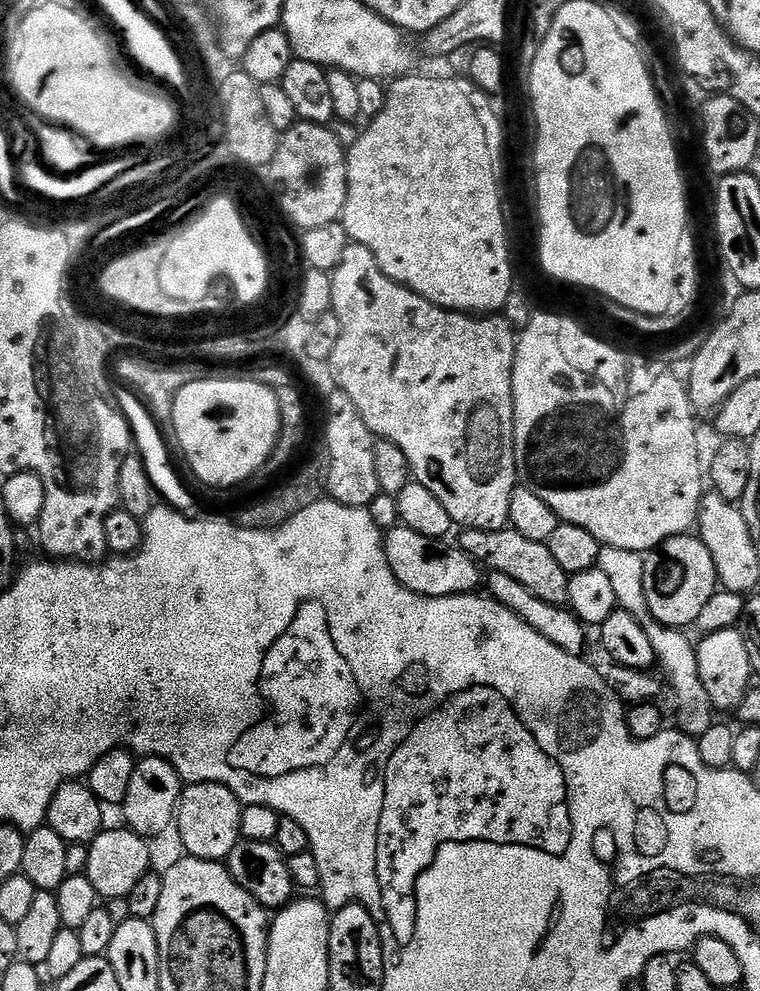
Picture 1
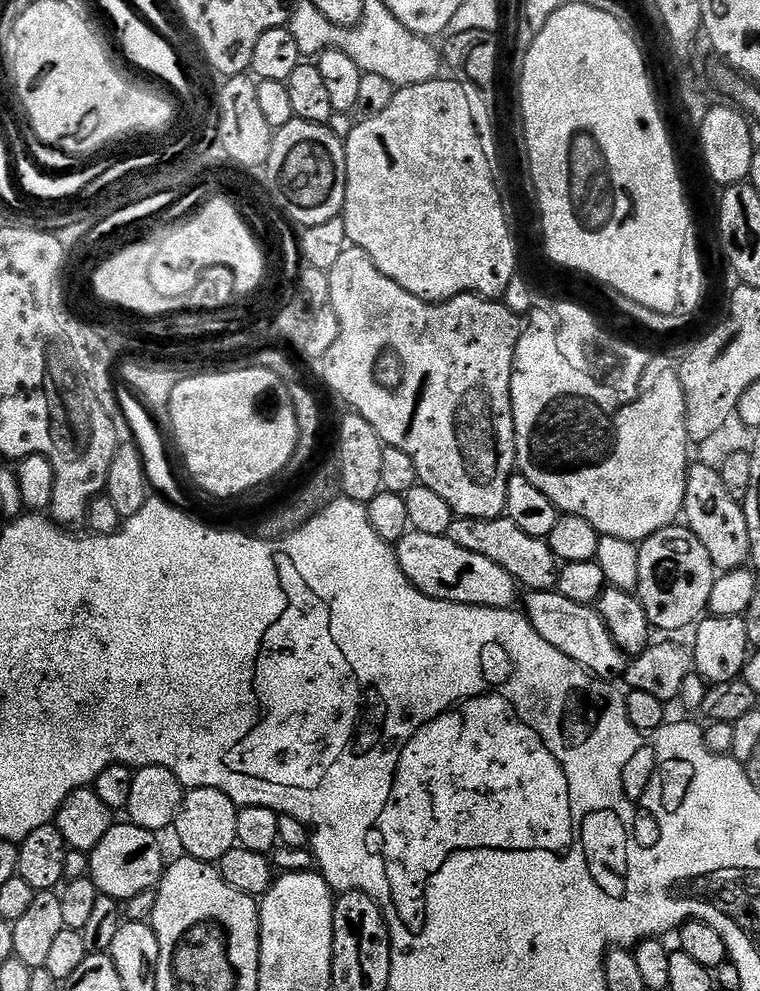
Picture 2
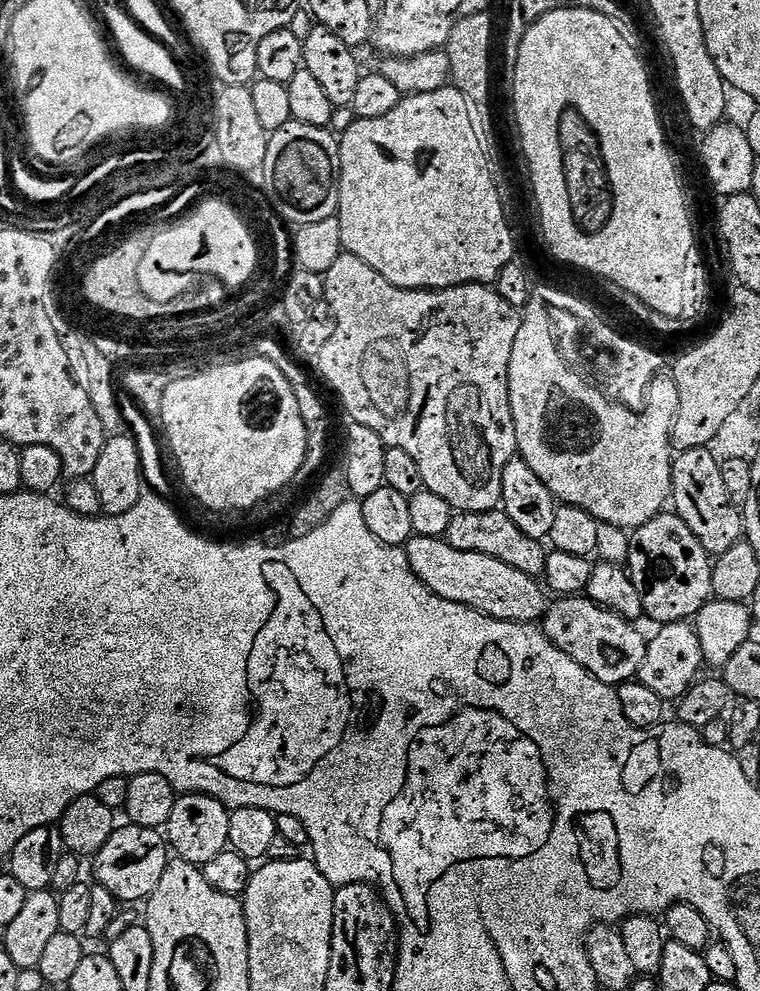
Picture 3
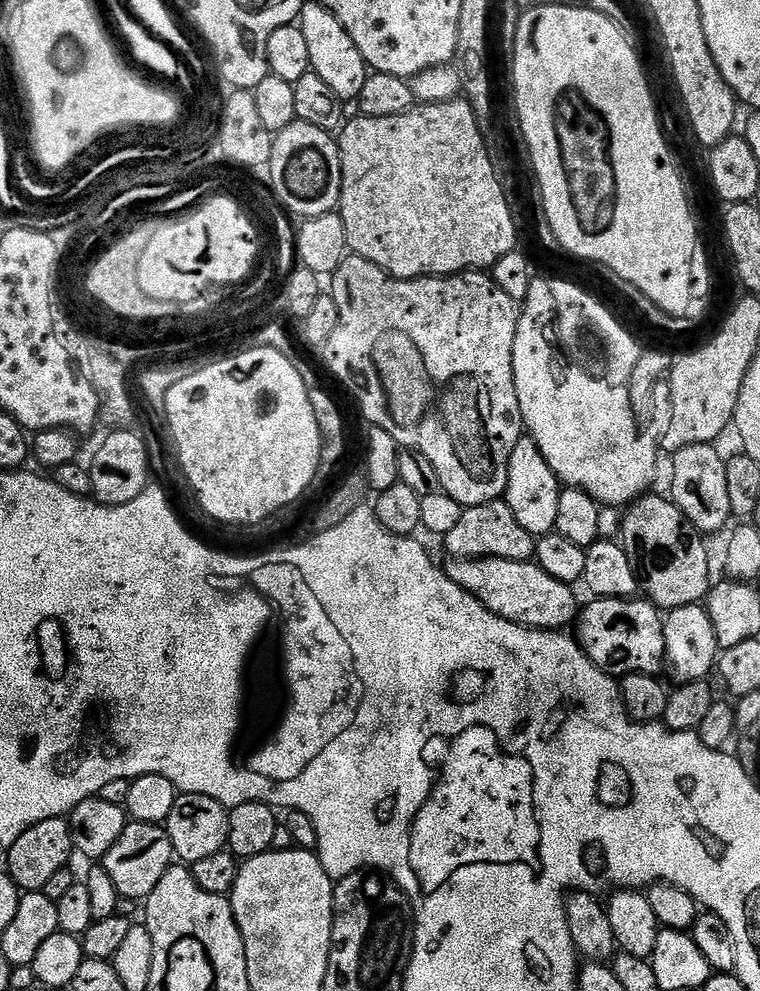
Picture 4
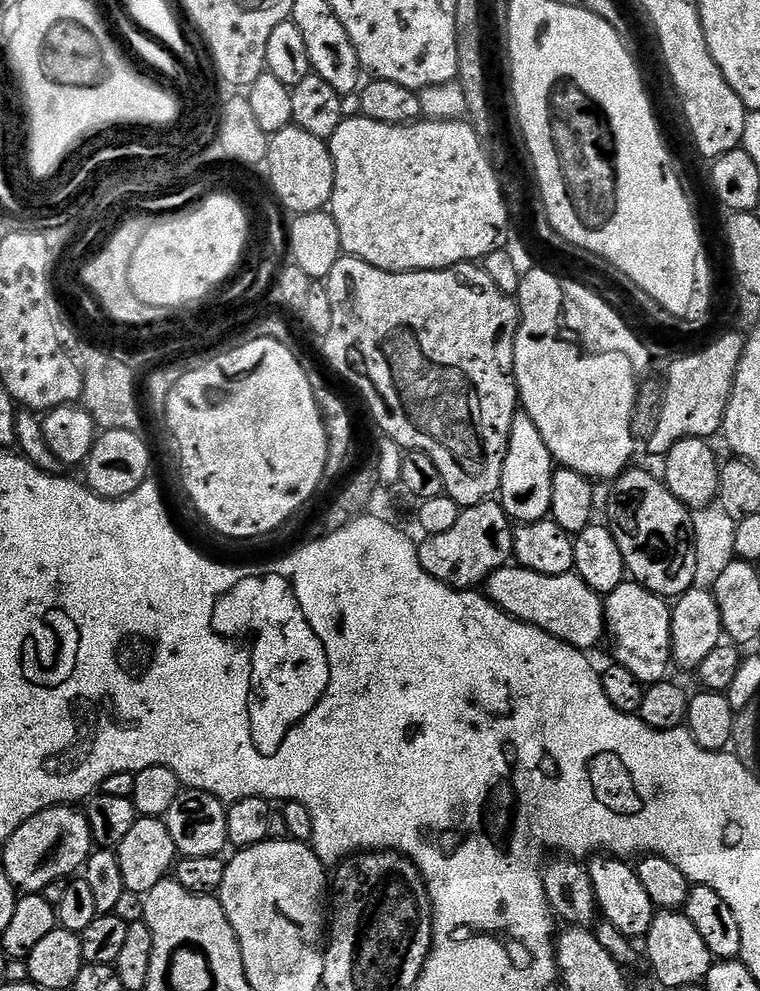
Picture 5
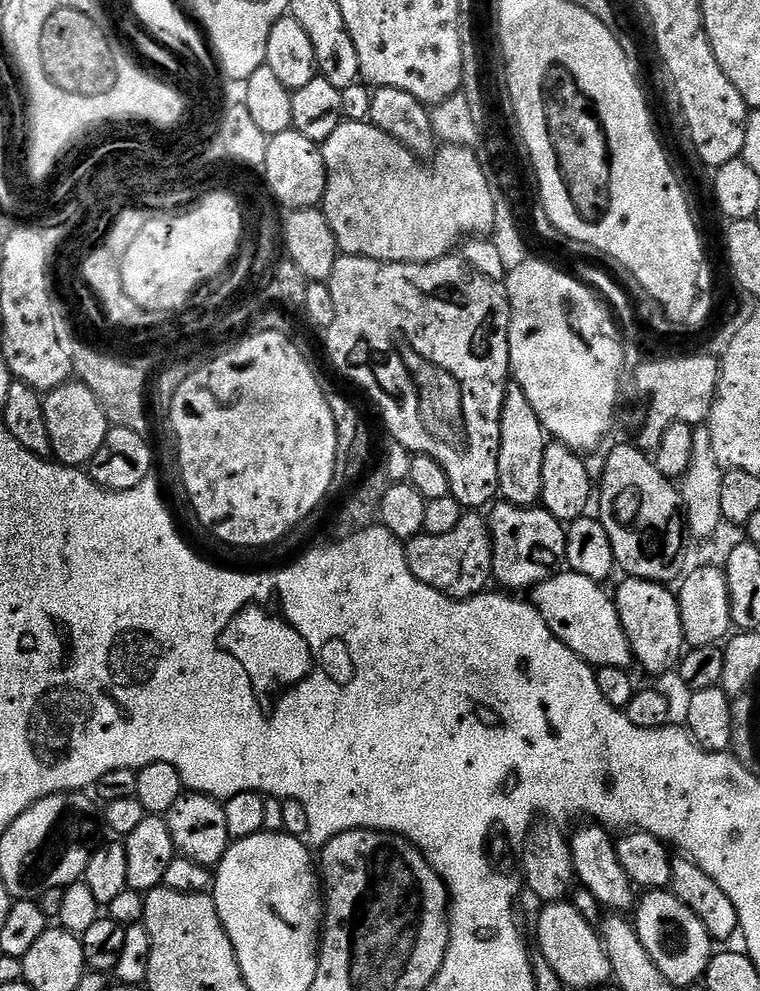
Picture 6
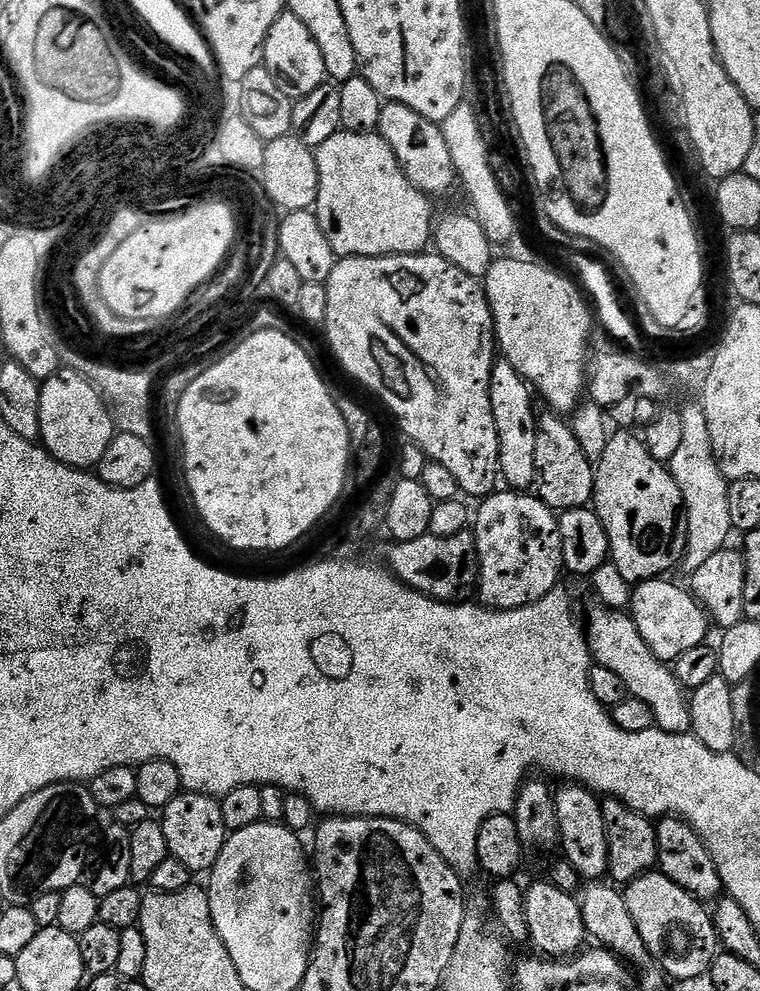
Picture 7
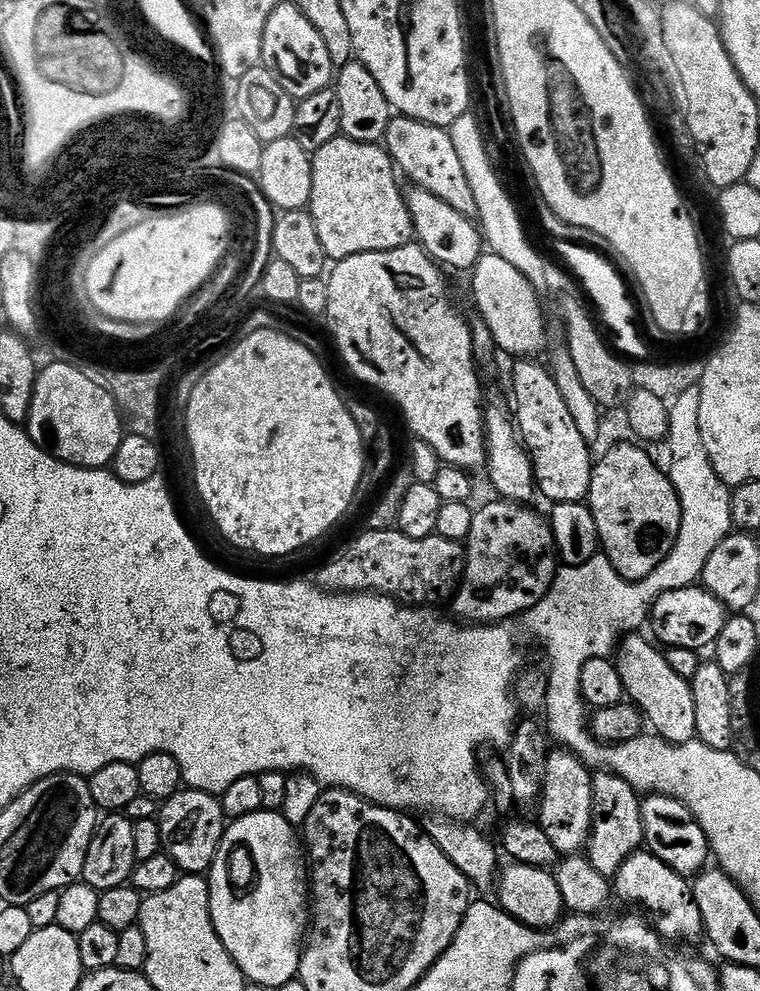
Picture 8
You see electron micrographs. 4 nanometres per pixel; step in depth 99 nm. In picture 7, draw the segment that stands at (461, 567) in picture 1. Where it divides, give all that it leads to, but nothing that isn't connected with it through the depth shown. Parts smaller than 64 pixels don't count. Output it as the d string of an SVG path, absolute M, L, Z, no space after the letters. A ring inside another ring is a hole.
M607 606L599 607L590 609L588 624L586 620L588 650L593 661L618 674L618 678L622 678L626 686L629 697L650 706L656 719L655 727L661 732L669 732L672 736L691 733L692 719L688 709L690 700L685 689L677 682L675 671L665 661L658 660L650 646L642 642L642 634L638 634L638 626L634 626L631 615Z

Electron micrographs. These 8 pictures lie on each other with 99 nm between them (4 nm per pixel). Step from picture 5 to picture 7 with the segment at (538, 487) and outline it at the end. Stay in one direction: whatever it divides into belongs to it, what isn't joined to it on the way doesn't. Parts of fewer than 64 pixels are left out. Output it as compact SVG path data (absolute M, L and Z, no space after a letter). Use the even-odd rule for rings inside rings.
M497 359L490 380L490 404L494 410L494 422L500 443L500 475L503 483L512 490L528 490L531 489L531 484L533 487L537 483L538 411L536 412L535 403L537 404L537 401L534 399L533 389L523 374L514 370L514 366L510 366L508 360Z

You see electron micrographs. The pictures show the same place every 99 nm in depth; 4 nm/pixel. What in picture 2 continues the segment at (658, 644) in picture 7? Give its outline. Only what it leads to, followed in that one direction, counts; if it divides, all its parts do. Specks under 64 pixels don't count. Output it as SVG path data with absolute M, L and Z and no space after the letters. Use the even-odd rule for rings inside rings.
M559 590L550 592L525 591L522 596L522 611L528 621L554 646L554 650L562 650L566 658L570 658L578 666L585 668L597 678L623 677L626 671L624 651L616 645L606 622L599 611L591 604L570 602Z

